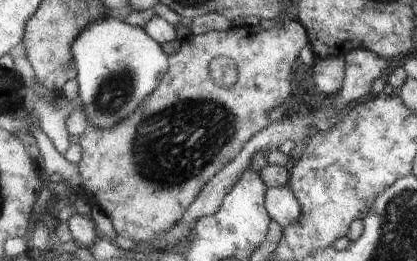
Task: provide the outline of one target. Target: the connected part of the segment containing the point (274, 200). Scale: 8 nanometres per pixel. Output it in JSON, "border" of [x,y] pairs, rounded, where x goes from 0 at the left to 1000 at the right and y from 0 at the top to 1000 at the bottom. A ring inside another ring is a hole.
{"border":[[[693,716],[640,720],[640,805],[679,877],[724,831],[719,774]]]}

